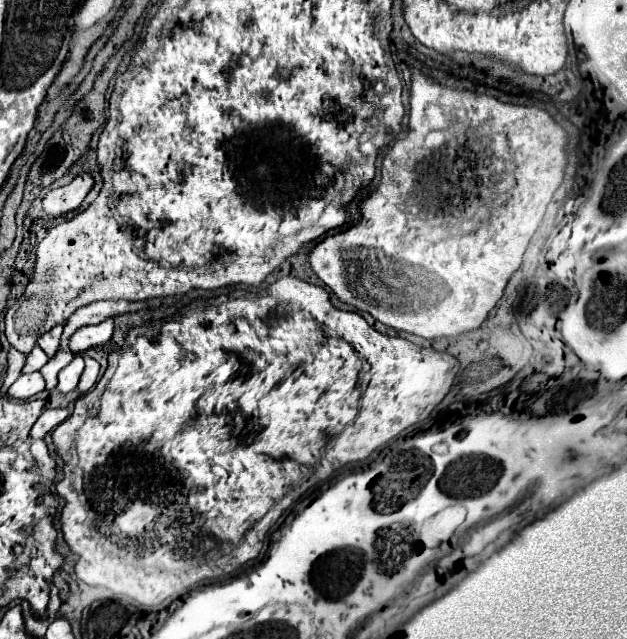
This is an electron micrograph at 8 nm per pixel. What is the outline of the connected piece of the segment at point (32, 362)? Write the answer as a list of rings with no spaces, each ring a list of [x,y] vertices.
[[[34,346],[32,352],[26,356],[26,364],[22,368],[22,374],[38,372],[46,362],[48,362],[48,356],[44,354],[44,350],[40,350],[40,346]]]

